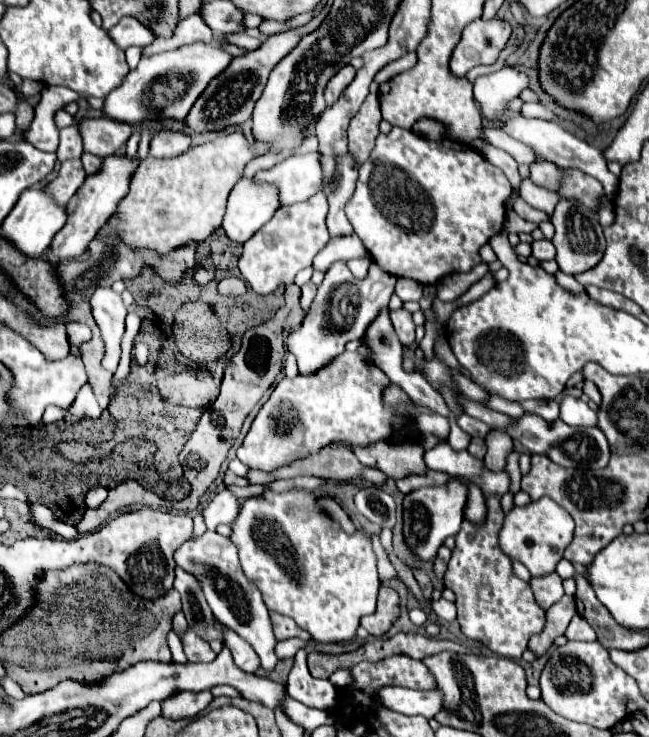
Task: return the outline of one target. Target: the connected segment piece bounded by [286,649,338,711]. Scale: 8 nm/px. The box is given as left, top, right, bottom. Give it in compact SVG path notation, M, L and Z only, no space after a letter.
M300 649L294 657L286 688L291 697L314 709L334 711L338 701L338 689L328 679L314 679L306 667L306 651Z

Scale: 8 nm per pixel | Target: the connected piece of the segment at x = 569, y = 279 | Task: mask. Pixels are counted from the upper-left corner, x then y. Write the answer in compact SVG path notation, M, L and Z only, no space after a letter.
M558 271L558 273L556 273L556 279L558 279L558 283L560 283L564 289L568 289L568 291L572 291L572 293L582 293L582 291L584 291L584 287L582 287L572 275L566 275L564 271Z

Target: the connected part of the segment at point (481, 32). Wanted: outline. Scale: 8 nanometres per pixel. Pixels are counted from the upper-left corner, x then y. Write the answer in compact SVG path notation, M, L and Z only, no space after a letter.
M474 19L468 23L450 57L452 75L462 77L476 65L496 63L500 51L510 39L510 33L510 23L502 19Z

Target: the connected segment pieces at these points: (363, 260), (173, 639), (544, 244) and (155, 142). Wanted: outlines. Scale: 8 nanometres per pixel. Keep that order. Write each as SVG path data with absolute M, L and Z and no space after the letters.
M364 255L364 257L358 257L358 259L352 259L352 261L348 261L348 267L350 267L350 271L358 277L358 279L364 279L366 275L368 275L368 267L370 267L370 257L368 255Z
M173 629L167 635L167 642L172 654L172 660L177 663L187 663L188 660L184 653L182 642Z
M544 239L544 241L534 241L532 243L532 255L538 259L538 261L548 261L548 259L554 259L556 257L556 249L554 245Z
M160 125L158 131L152 137L152 157L176 157L180 153L184 153L189 149L192 143L192 138L188 133L176 131Z

